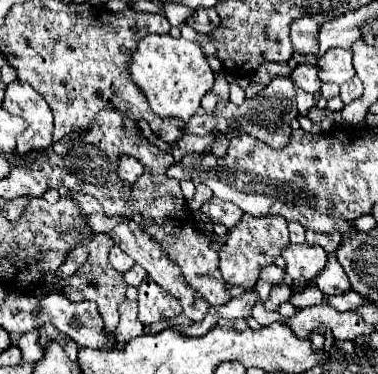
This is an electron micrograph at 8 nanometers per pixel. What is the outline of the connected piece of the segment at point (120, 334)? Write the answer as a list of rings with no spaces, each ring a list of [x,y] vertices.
[[[122,301],[120,303],[120,323],[116,327],[116,341],[118,343],[126,343],[132,337],[144,335],[144,333],[158,333],[162,331],[162,321],[154,323],[154,325],[144,325],[138,321],[138,305],[136,301]]]

